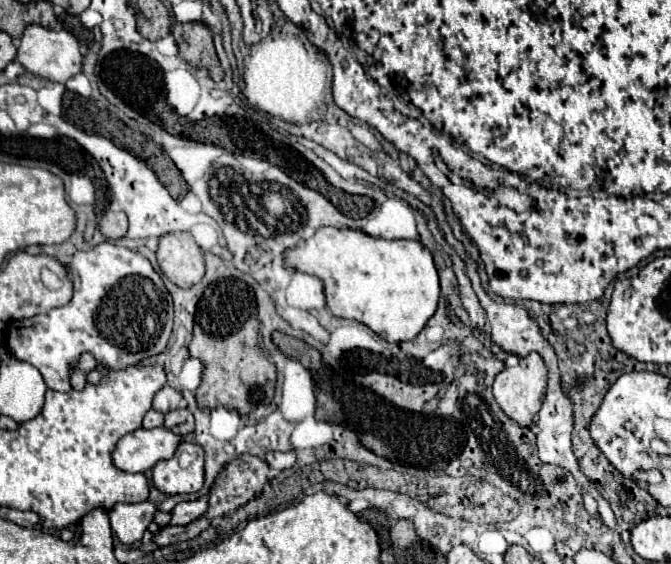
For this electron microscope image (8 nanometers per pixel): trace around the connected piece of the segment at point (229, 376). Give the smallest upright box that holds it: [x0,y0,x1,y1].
[189,278,275,416]

